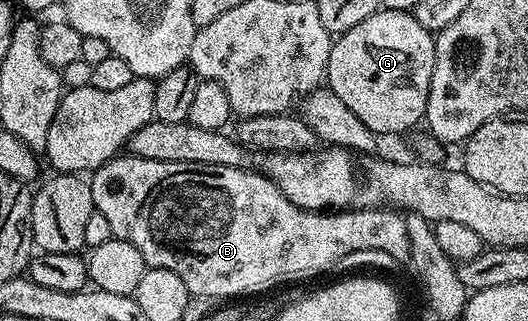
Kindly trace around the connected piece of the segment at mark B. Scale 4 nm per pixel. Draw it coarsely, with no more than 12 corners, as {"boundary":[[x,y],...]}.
{"boundary":[[133,156],[94,208],[190,295],[238,300],[357,250],[393,208],[305,210],[241,166]]}

